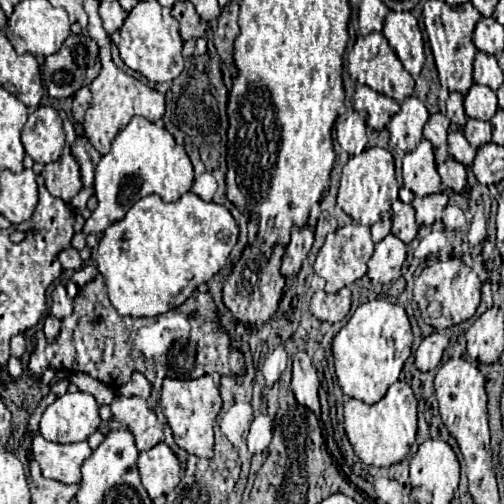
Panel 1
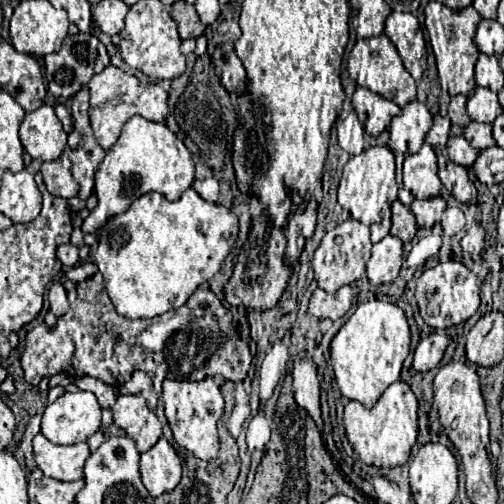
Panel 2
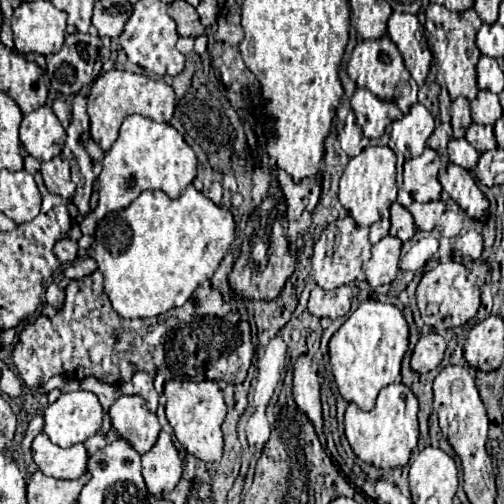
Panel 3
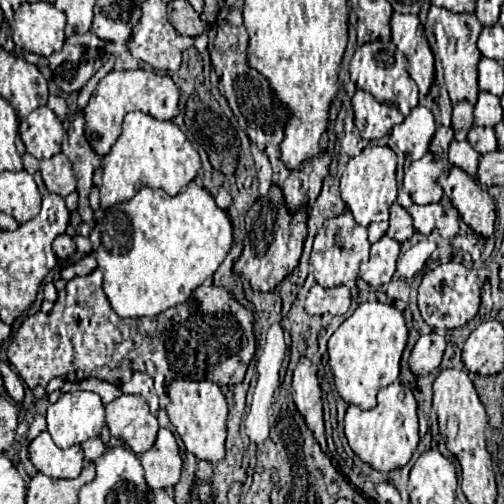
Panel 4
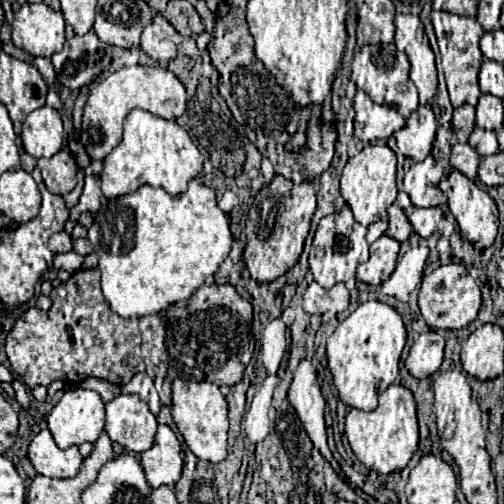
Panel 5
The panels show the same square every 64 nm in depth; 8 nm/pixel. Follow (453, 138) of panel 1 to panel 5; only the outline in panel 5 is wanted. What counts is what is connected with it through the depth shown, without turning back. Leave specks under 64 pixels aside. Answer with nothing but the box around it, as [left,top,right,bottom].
[450,144,480,178]

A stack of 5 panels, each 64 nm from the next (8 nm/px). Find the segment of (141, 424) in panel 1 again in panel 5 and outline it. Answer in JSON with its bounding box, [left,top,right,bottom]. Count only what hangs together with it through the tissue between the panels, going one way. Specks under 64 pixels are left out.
[106,394,156,454]

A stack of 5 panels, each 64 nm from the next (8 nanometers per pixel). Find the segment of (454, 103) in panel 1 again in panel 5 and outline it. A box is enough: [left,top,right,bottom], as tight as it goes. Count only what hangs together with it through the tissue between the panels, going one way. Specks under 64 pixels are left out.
[452,104,474,142]

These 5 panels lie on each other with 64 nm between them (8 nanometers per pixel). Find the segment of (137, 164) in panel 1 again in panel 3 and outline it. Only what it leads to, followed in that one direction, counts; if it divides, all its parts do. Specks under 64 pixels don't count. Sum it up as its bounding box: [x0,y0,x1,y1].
[82,114,196,234]

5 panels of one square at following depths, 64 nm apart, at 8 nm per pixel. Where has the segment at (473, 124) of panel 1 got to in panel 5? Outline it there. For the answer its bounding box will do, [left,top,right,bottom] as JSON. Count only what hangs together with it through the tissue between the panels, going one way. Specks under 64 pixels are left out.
[468,128,498,156]

